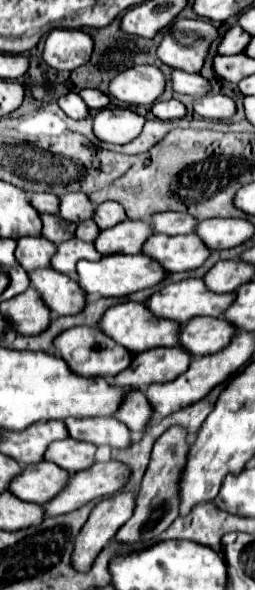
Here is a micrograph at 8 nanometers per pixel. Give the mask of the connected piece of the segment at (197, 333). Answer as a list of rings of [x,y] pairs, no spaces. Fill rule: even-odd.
[[[198,316],[182,326],[180,342],[190,354],[206,356],[224,350],[224,346],[232,342],[236,332],[238,330],[234,326],[228,326],[224,318]]]

